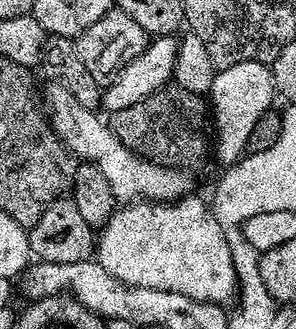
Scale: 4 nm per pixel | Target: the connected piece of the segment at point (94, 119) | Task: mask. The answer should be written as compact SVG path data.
M48 84L45 90L43 87L42 106L61 144L77 159L95 162L98 168L102 168L102 173L110 182L117 203L127 204L137 200L174 202L189 193L189 175L185 171L145 161L126 144L120 142L109 123L104 118L99 118L101 115L97 111L82 108L82 104L78 104L78 100L74 100L74 96L66 92L66 88L58 84Z

